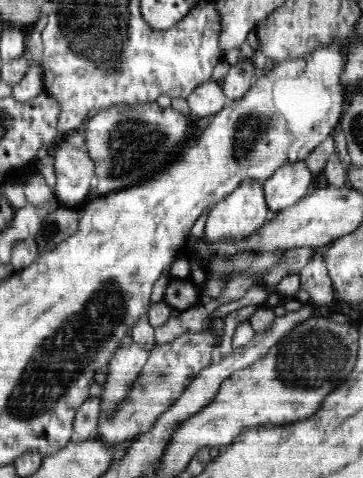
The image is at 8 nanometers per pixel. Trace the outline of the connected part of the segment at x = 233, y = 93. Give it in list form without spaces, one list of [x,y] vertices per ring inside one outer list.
[[[240,60],[236,65],[231,66],[226,77],[220,81],[228,102],[242,98],[252,87],[257,74],[258,71],[251,60]]]

